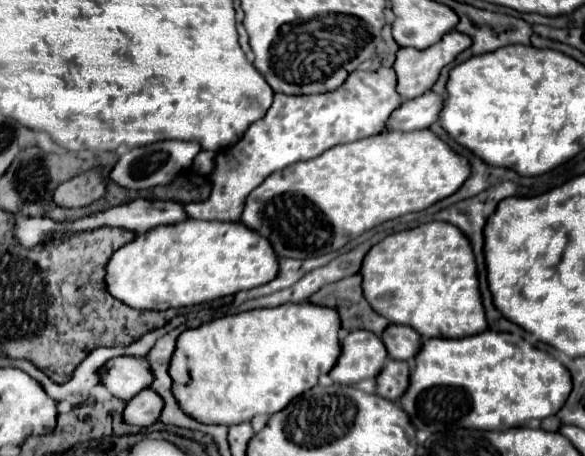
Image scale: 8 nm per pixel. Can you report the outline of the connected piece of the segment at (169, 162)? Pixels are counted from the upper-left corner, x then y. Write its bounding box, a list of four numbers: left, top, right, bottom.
[109,141,201,191]

